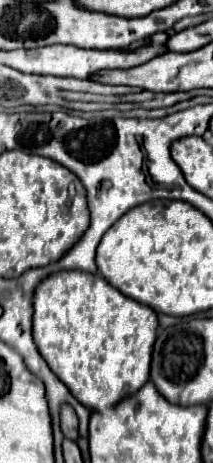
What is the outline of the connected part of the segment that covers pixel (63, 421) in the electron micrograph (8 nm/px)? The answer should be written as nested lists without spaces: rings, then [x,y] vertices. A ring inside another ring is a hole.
[[[70,405],[60,407],[60,429],[62,429],[64,437],[76,441],[76,437],[78,437],[78,417],[76,417],[76,413]]]

